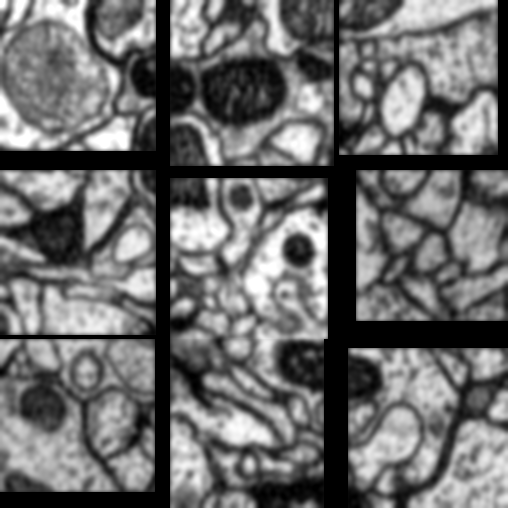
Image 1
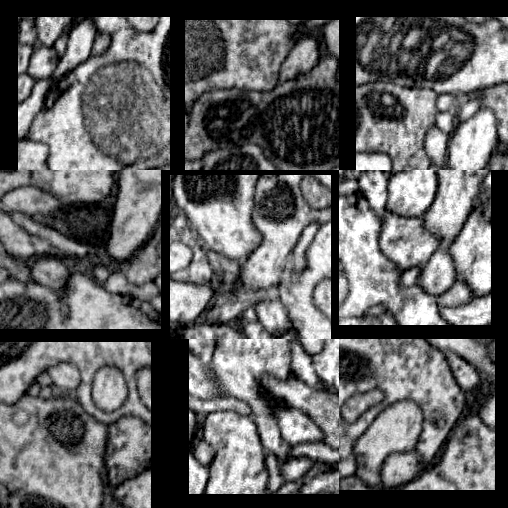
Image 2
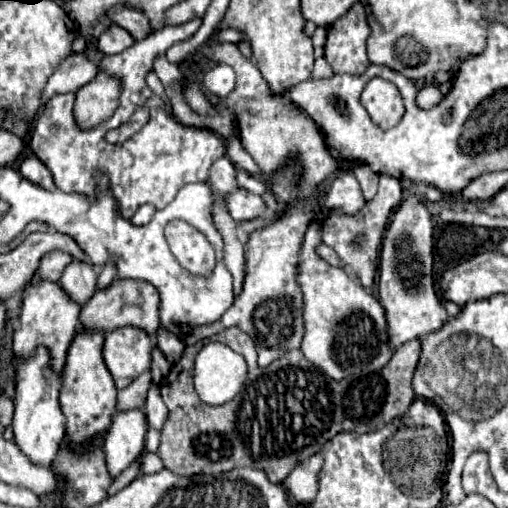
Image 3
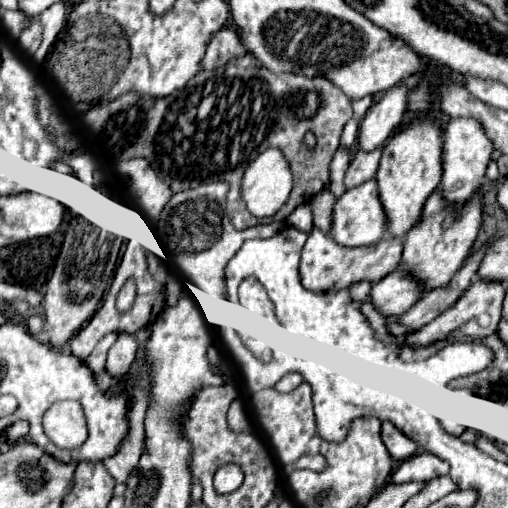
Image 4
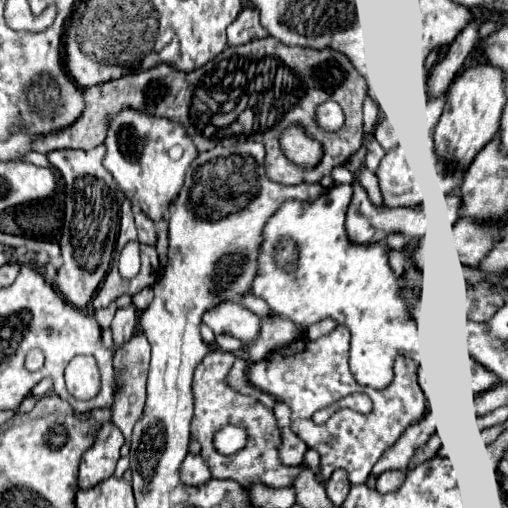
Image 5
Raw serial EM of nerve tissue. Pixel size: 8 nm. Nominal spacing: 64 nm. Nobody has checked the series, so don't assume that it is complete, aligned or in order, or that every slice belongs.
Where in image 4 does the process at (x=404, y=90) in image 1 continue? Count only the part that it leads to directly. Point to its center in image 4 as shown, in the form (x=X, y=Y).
(x=383, y=119)

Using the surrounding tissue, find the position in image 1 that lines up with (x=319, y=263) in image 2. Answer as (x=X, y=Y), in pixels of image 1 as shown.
(x=281, y=251)

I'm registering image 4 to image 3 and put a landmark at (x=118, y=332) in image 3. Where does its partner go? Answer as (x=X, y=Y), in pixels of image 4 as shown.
(x=354, y=243)

